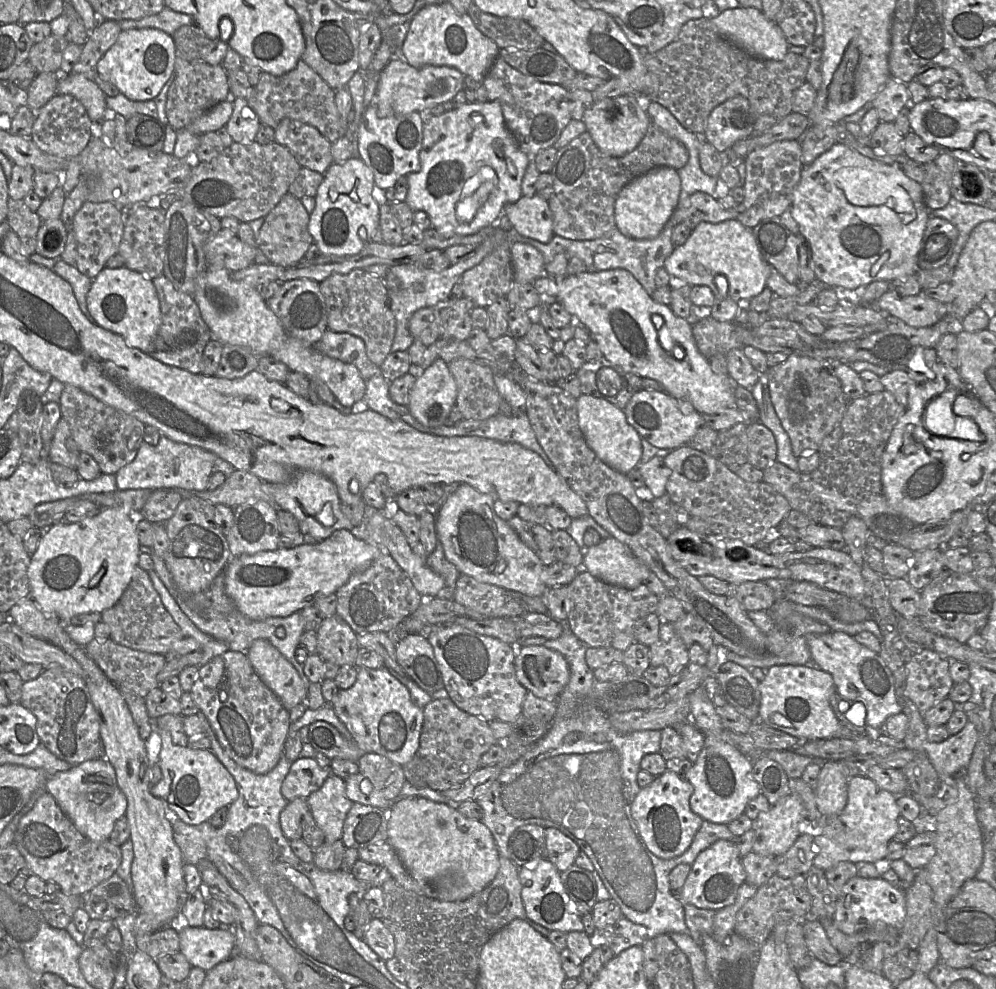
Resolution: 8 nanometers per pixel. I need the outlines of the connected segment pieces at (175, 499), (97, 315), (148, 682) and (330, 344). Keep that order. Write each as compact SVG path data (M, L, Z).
M173 489L153 490L138 518L143 518L153 524L165 524L175 513L182 501L182 496Z
M125 266L104 267L92 280L87 307L97 325L122 336L128 346L151 354L161 324L160 302L152 280Z
M94 638L85 649L120 692L132 692L146 697L152 689L158 687L157 675L166 663L164 655L134 650L116 643L111 638L106 640Z
M327 329L316 348L330 358L353 364L365 381L381 374L380 367L367 357L364 341L352 334Z

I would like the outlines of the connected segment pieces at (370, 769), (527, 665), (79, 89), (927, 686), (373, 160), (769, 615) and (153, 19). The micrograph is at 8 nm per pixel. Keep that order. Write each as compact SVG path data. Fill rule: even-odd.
M365 753L357 763L359 773L386 799L394 800L399 795L406 781L402 766L376 753Z
M543 645L517 648L514 666L518 682L543 699L557 699L570 679L565 657Z
M60 74L57 94L72 95L80 101L91 120L92 138L101 137L100 122L109 115L109 112L105 102L106 95L93 80L83 74Z
M921 648L905 663L905 695L916 705L923 718L928 709L949 696L954 684L949 674L950 661L934 650Z
M364 105L358 133L357 157L372 170L375 186L387 190L395 185L399 178L419 171L423 125L419 112L380 118L375 105Z
M782 599L776 600L773 605L766 610L748 611L747 614L752 622L768 637L769 645L775 655L750 658L740 656L726 649L728 661L736 663L746 669L768 669L777 665L805 665L811 668L820 669L820 667L812 660L807 646L806 636L807 634L823 634L831 632L832 630L828 625L797 612L795 606L796 603Z
M164 7L163 10L157 14L139 19L120 20L118 23L122 30L155 28L171 36L178 28L184 25L195 24L192 16L173 11L168 7Z

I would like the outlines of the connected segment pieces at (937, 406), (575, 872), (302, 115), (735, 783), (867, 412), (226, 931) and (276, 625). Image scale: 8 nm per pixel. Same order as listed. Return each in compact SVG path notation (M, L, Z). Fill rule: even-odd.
M949 390L931 401L924 413L925 428L939 436L949 436L955 426L955 415L953 404L959 392Z
M573 864L560 875L575 911L580 916L592 912L598 902L597 885L592 873Z
M300 59L294 69L280 76L263 71L259 82L252 86L246 100L259 121L273 129L281 120L290 118L315 127L331 143L334 143L338 138L345 136L347 130L347 120L337 109L335 94L336 91Z
M713 644L708 651L707 675L700 686L690 693L689 723L703 734L704 745L691 769L686 773L686 779L694 787L689 800L691 810L703 821L727 825L744 814L747 803L757 797L761 791L753 777L753 760L722 739L725 728L712 702L717 687L716 675L719 668L717 655L718 645Z
M886 390L852 400L848 403L840 423L822 441L817 452L820 464L816 470L811 473L801 473L791 470L782 463L774 462L763 470L763 481L782 494L792 510L805 514L816 524L842 529L850 517L857 516L863 519L872 534L881 542L897 544L900 537L916 524L894 510L888 503L883 492L881 470L882 455L888 439L904 412L905 407Z
M179 923L179 951L192 967L208 971L235 955L236 938L232 928L207 929Z
M153 550L151 553L151 557L154 562L154 571L159 576L160 580L169 590L172 597L176 600L178 606L182 610L182 612L195 624L202 632L212 636L213 638L223 641L227 644L229 650L231 651L238 651L244 654L247 654L248 649L250 648L253 641L257 639L265 639L268 640L274 647L276 647L280 653L293 665L293 667L298 672L302 682L304 685L307 685L305 680L302 678L304 677L304 671L300 663L295 658L295 651L299 647L300 638L302 634L306 631L304 626L304 621L302 618L301 610L298 610L287 617L268 617L263 620L252 620L243 614L241 614L238 609L235 607L234 603L225 593L225 584L224 584L224 577L220 575L217 577L210 587L198 594L194 595L184 595L182 594L179 589L177 588L176 584L174 583L171 574L169 573L165 561L163 558L157 556Z

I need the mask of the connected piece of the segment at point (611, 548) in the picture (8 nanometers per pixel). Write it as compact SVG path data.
M611 536L588 548L581 570L610 585L626 589L635 589L643 584L651 571L626 545Z

